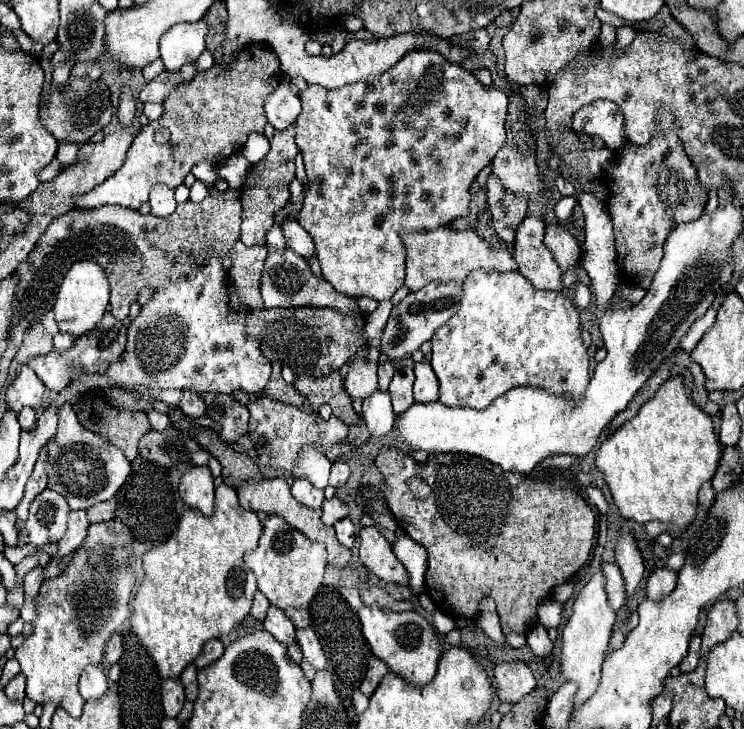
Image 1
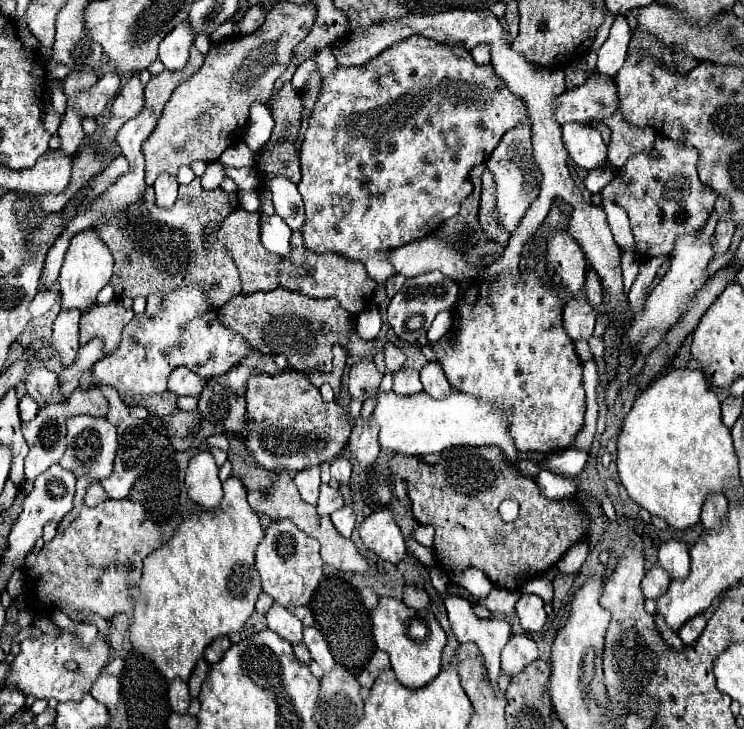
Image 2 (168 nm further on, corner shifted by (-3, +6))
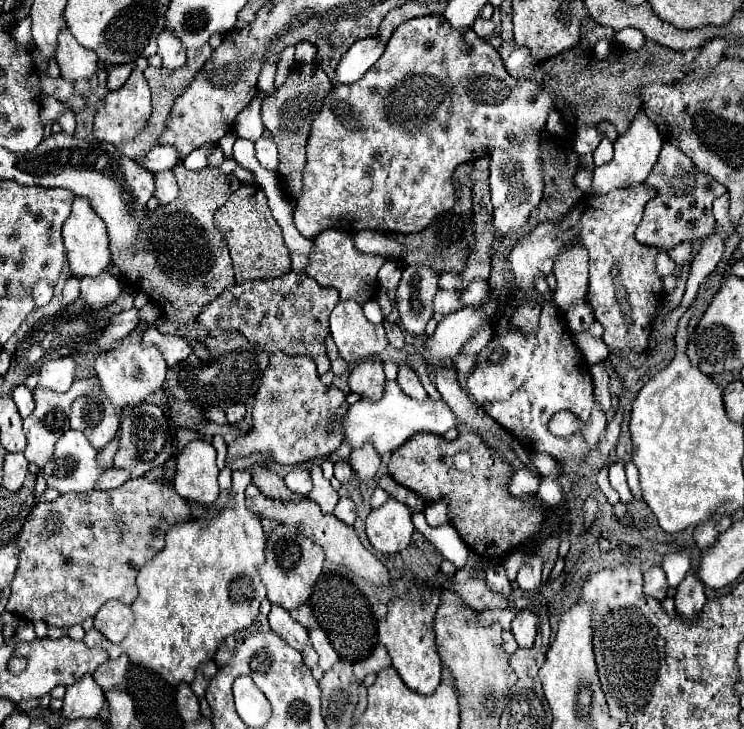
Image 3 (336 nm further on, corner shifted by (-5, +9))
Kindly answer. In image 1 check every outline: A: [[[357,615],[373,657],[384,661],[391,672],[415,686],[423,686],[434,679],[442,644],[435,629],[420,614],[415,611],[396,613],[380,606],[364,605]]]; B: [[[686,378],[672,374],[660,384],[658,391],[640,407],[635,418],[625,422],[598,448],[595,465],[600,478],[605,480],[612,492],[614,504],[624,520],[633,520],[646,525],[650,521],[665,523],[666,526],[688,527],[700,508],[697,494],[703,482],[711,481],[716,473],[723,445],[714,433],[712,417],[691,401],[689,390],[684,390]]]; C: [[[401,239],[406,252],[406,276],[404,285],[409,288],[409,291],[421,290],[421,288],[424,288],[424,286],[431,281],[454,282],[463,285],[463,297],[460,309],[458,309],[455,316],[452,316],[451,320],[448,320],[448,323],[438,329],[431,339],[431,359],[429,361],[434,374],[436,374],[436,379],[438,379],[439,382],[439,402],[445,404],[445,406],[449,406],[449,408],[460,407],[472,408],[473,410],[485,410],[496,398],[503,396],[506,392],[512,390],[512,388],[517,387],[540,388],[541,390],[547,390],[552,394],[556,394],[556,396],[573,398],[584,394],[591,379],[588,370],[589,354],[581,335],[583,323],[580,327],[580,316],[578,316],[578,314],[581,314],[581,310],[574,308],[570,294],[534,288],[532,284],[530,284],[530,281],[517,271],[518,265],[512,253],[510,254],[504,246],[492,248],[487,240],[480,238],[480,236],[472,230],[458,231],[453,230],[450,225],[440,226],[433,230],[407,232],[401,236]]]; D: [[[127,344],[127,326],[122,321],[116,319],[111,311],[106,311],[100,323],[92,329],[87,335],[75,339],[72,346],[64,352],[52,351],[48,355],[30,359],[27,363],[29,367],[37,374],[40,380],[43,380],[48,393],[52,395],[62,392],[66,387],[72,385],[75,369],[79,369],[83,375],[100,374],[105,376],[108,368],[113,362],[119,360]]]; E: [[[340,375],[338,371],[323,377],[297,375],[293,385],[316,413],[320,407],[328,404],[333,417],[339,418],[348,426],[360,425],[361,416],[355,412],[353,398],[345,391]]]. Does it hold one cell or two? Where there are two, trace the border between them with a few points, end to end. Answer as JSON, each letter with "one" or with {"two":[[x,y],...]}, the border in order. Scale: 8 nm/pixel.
{"A":"one","B":"one","C":{"two":[[516,271],[473,270],[463,280],[463,284]]},"D":"one","E":"one"}

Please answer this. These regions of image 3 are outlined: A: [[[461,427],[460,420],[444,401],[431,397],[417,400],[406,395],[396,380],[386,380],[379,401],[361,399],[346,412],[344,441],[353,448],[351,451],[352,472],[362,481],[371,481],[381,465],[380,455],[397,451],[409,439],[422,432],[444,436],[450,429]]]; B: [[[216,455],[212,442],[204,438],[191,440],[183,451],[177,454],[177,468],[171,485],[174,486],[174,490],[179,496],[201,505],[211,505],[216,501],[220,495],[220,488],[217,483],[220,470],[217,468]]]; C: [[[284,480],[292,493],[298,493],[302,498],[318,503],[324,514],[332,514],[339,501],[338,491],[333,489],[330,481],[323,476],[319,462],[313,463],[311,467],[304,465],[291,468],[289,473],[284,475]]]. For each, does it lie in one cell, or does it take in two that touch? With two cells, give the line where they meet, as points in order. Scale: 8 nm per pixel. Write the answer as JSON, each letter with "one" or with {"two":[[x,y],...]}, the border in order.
{"A":{"two":[[353,448],[367,441],[379,455]]},"B":"one","C":{"two":[[310,467],[309,478],[312,481],[312,488],[309,491],[308,497]]}}

